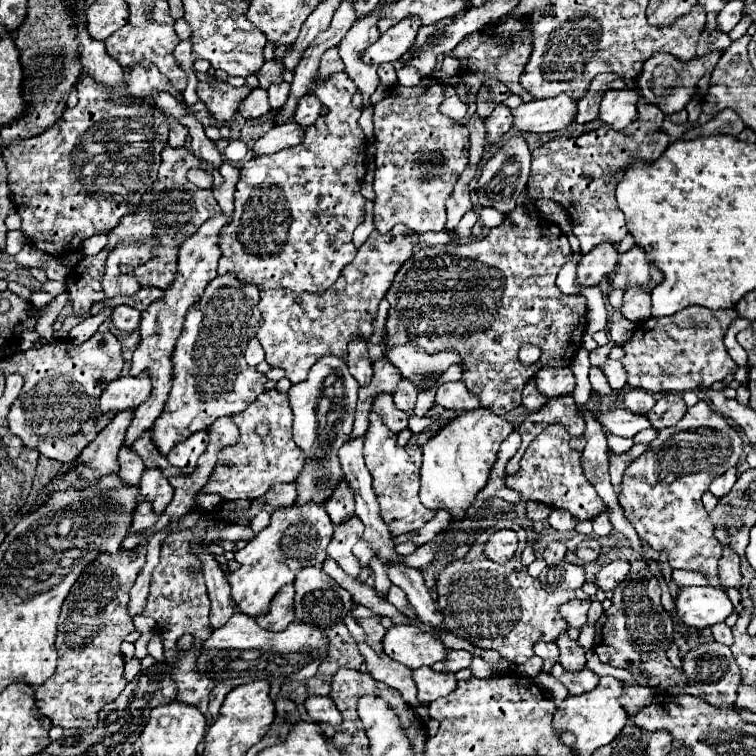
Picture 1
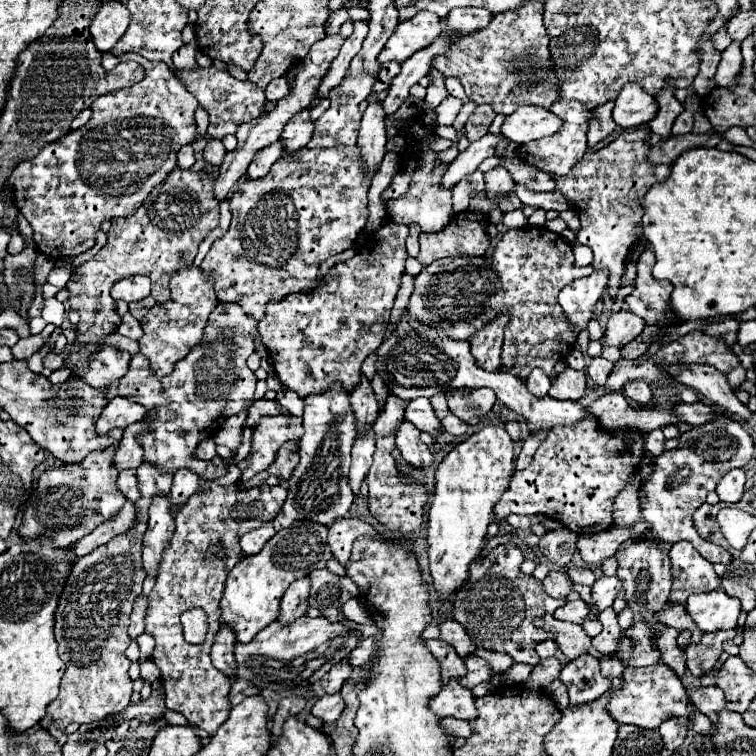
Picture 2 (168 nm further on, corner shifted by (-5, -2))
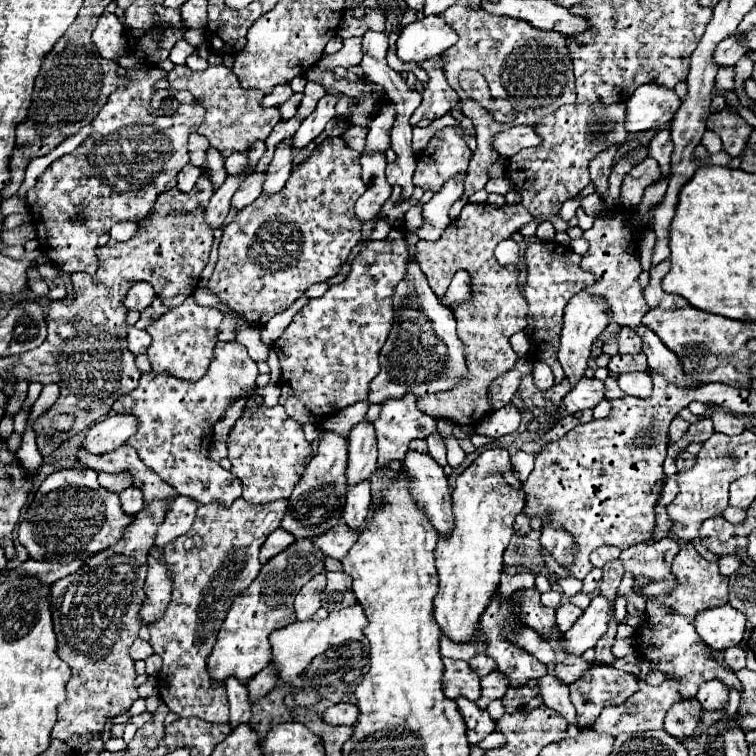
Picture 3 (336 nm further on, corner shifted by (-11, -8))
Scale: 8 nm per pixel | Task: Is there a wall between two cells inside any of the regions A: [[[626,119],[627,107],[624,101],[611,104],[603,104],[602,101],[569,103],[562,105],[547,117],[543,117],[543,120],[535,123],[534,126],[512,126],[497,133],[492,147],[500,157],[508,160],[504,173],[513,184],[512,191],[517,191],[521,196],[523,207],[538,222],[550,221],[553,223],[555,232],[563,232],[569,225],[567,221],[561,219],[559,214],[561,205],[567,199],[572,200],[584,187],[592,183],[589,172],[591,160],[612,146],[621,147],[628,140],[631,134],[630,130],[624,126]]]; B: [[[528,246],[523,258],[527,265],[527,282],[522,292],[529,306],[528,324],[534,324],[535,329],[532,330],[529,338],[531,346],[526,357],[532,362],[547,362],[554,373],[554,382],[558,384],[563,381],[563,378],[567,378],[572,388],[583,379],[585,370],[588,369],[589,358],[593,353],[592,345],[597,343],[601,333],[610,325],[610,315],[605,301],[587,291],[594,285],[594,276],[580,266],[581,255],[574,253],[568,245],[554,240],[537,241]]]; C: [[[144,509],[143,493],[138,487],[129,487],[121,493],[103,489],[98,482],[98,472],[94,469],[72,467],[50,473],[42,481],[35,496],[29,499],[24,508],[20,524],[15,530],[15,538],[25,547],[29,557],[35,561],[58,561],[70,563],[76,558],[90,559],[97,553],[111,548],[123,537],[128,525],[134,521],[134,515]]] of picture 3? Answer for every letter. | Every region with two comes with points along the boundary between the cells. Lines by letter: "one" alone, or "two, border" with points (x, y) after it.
A: two, border (534, 126), (533, 128), (539, 137), (539, 142), (534, 146), (521, 149), (507, 159)
B: two, border (586, 290), (577, 292), (563, 309), (557, 360), (565, 377)
C: two, border (119, 494), (120, 508), (133, 516)

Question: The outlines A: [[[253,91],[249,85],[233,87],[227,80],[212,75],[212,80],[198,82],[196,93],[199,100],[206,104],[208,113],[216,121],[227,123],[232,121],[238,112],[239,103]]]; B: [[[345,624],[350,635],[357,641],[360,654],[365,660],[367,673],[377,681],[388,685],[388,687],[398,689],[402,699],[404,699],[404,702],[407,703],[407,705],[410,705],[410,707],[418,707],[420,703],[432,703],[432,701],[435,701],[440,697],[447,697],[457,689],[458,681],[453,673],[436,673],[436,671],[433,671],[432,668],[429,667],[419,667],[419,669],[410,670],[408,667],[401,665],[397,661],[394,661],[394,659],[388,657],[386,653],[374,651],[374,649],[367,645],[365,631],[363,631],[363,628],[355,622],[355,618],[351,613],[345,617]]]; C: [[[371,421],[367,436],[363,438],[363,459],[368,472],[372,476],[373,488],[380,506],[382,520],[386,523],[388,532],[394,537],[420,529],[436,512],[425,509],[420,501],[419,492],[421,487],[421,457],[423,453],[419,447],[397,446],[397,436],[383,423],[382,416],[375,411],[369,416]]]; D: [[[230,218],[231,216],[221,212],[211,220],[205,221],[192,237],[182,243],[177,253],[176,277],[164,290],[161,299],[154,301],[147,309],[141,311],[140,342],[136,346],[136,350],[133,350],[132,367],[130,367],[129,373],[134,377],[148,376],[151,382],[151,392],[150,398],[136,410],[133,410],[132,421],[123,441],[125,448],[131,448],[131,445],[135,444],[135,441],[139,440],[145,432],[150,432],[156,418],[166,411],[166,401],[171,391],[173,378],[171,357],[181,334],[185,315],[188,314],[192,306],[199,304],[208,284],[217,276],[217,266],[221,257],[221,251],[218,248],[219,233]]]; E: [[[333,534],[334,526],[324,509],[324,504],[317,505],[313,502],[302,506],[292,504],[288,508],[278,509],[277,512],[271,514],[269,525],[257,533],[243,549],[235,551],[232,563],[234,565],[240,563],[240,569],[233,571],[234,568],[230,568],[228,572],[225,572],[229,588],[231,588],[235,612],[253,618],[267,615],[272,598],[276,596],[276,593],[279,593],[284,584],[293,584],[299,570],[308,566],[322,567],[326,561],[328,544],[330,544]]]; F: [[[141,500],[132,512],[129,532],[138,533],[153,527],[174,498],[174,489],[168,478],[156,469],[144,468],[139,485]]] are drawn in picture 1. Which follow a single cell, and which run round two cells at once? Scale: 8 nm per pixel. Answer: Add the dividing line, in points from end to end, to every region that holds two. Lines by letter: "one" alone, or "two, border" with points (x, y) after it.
A: one
B: two, border (413, 670), (412, 680), (416, 690), (416, 697), (420, 702)
C: one
D: one
E: one
F: two, border (141, 498), (145, 499), (151, 505), (151, 509), (159, 516)

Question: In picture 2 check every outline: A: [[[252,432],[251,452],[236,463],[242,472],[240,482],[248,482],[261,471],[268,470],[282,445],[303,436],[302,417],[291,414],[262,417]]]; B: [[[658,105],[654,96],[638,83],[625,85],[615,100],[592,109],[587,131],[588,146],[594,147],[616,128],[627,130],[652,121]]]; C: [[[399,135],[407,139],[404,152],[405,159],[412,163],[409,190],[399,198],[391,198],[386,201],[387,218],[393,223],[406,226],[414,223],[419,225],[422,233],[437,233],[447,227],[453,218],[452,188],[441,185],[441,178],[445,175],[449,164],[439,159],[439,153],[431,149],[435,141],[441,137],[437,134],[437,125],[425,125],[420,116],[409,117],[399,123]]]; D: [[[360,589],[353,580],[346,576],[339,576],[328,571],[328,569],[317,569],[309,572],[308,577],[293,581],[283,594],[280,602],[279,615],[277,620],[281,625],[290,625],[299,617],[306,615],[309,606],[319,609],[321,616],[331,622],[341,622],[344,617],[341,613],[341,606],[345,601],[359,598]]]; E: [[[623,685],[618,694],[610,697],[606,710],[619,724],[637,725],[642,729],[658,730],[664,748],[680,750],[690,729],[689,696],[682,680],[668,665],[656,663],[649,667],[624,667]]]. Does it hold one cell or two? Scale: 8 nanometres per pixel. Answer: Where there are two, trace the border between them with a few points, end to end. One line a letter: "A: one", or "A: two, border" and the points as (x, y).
A: one
B: two, border (614, 100), (611, 118), (617, 127)
C: one
D: two, border (308, 577), (309, 594), (307, 602), (309, 605)
E: two, border (690, 718), (672, 716), (667, 718), (658, 729)

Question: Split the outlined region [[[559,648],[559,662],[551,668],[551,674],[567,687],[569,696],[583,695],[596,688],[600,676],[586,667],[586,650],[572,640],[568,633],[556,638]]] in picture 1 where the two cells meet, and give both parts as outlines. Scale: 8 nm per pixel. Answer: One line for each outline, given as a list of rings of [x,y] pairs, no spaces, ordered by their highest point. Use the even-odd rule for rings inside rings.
[[[562,633],[556,638],[559,648],[559,662],[566,670],[580,670],[586,666],[586,650],[578,644],[578,640],[572,640],[568,633]]]
[[[557,662],[551,668],[551,674],[567,687],[569,696],[583,695],[583,693],[592,691],[601,679],[586,666],[583,669],[572,671],[564,669],[560,662]]]

